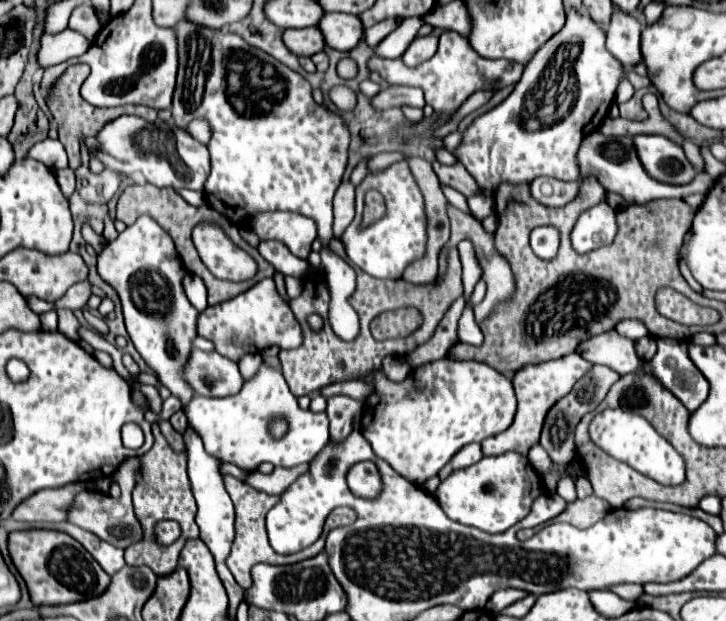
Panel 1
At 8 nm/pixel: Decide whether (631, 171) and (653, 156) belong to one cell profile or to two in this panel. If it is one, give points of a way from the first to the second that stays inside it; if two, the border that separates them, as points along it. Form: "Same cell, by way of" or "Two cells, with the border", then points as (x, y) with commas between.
Two cells, with the border (633, 137), (638, 159), (641, 161), (645, 172), (653, 180), (658, 180), (665, 184), (685, 185), (690, 184), (695, 179), (697, 172)

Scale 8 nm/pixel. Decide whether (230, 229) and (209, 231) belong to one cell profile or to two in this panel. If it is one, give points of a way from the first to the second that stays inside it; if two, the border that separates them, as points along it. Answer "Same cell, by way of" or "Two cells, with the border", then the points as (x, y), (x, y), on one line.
Two cells, with the border (209, 271), (198, 255), (192, 239), (193, 228), (201, 222), (217, 222), (221, 224), (227, 236), (256, 260)

